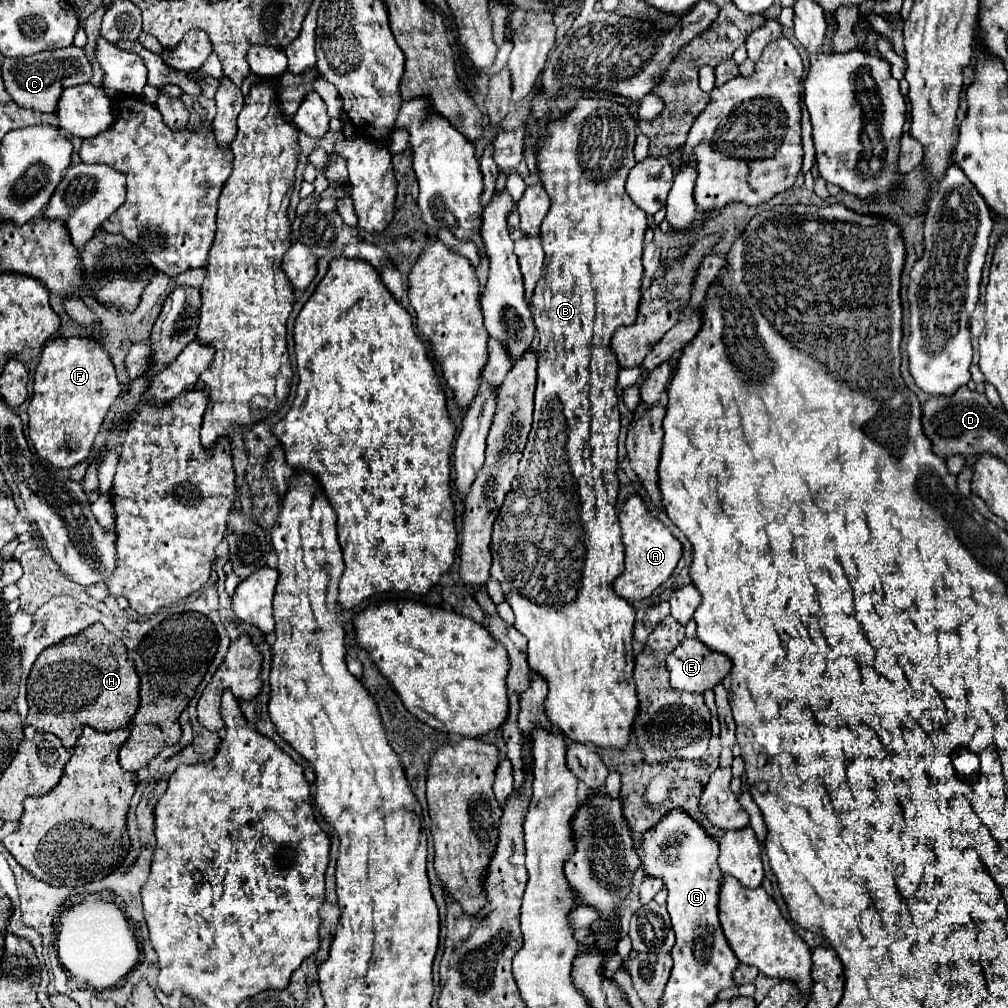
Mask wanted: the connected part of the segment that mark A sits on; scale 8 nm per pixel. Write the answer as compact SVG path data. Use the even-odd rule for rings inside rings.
M636 494L622 504L618 512L618 520L622 528L626 570L622 576L614 580L614 592L628 602L636 602L650 596L674 572L678 560L682 558L682 544L672 536L672 532L658 518L654 518L648 512L644 500Z

